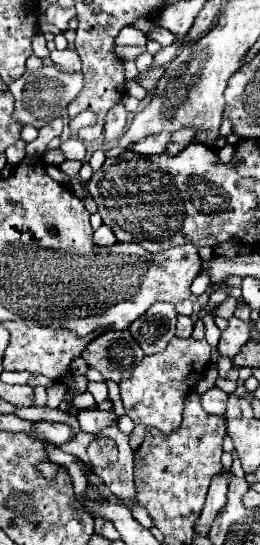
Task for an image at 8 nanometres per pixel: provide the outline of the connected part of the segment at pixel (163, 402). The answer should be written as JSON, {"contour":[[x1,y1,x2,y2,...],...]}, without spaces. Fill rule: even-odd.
{"contour":[[173,337,163,353,147,355,133,371,131,379,121,381,121,401,127,417,133,419,135,425,157,427,163,433,171,433,179,429,183,415,183,401,195,389,201,373,207,369,211,359,211,347,205,339,195,341]]}

